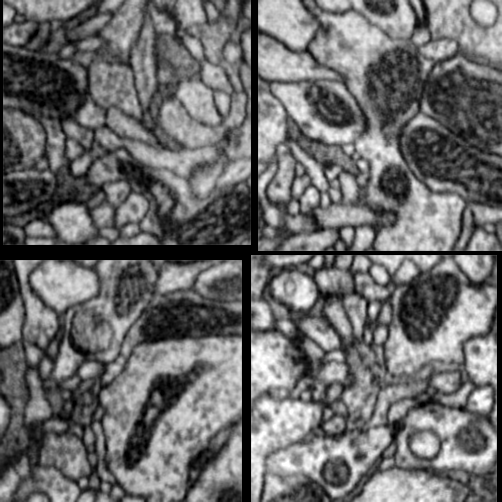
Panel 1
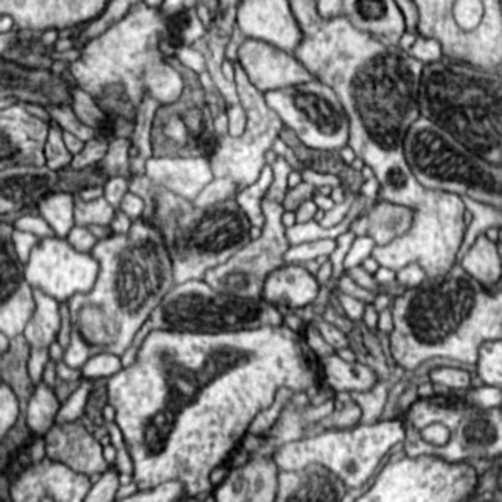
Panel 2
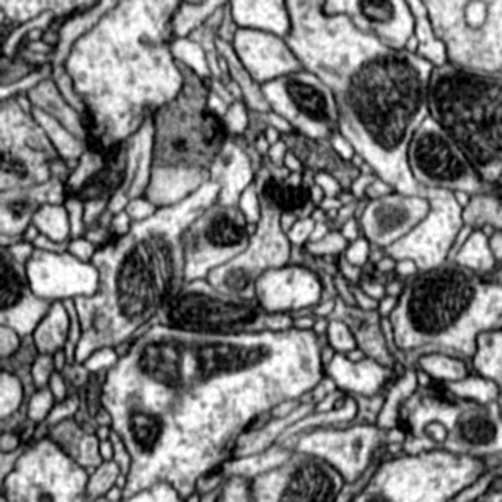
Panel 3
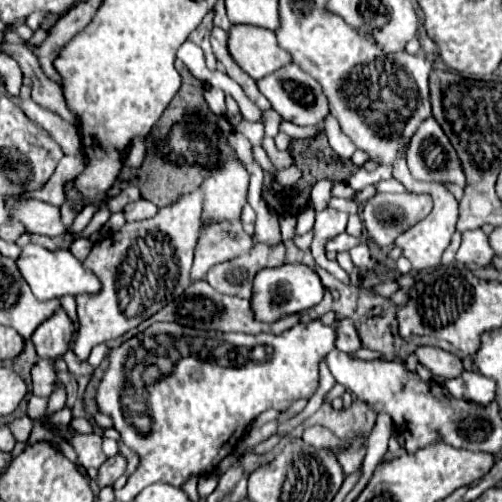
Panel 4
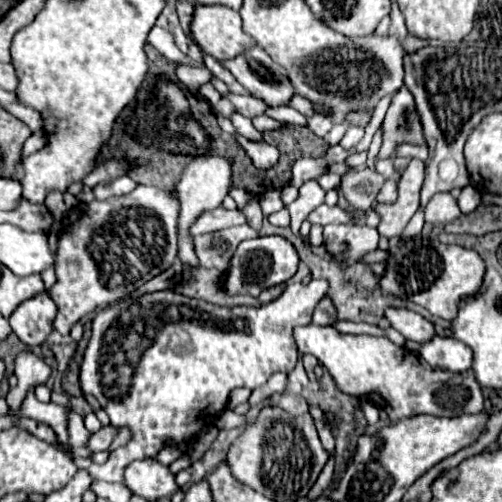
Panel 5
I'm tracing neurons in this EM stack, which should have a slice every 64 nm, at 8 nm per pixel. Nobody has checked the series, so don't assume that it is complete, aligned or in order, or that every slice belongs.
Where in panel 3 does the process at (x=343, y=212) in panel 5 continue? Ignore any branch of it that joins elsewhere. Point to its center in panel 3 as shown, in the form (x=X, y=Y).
(x=334, y=243)

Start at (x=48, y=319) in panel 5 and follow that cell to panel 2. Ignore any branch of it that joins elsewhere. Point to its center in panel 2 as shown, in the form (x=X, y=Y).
(x=41, y=331)

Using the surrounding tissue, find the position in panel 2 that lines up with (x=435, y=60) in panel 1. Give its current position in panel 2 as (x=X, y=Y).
(x=424, y=60)

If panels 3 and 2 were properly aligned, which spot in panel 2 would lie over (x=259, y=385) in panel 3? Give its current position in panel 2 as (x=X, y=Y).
(x=262, y=381)

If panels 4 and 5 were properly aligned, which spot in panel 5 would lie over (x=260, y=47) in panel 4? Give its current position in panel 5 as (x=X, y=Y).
(x=232, y=33)

